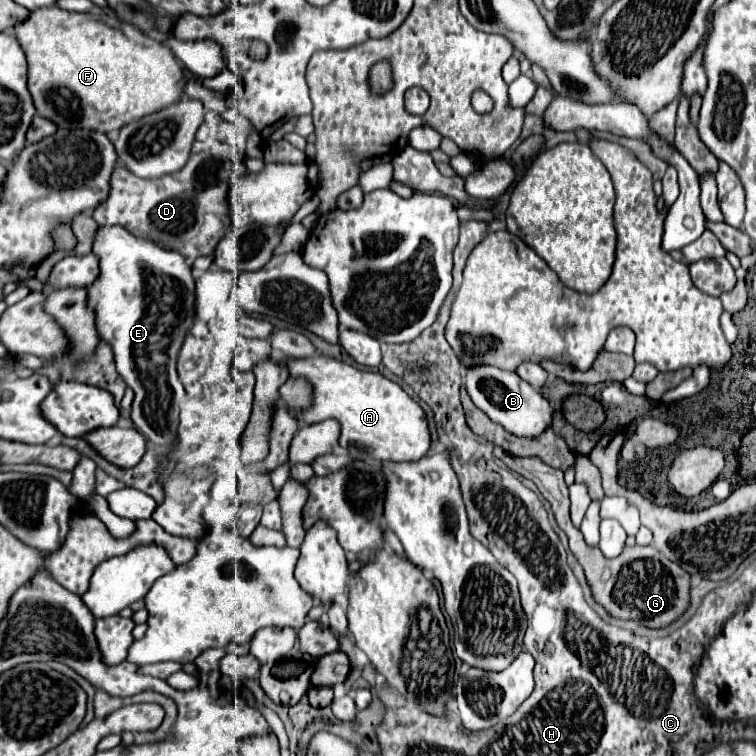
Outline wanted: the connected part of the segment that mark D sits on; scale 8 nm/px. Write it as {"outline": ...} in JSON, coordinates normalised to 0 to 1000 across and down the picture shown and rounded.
{"outline":[[[287,189],[287,194],[258,202],[242,226],[218,231],[213,237],[184,237],[165,221],[155,221],[147,234],[147,255],[142,266],[123,279],[123,290],[136,300],[168,300],[168,306],[176,311],[197,316],[216,329],[237,332],[250,345],[266,337],[279,337],[295,308],[279,313],[274,327],[261,327],[253,316],[263,308],[274,282],[287,282],[298,295],[303,295],[303,234],[308,229],[308,216],[303,213],[300,194],[303,192],[298,189]]]}

